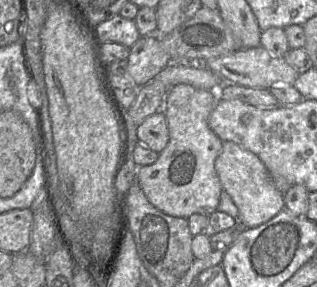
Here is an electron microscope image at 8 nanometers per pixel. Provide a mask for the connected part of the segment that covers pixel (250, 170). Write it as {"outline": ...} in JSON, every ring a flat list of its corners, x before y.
{"outline":[[224,141,222,150,215,160,215,170,222,189,230,195,238,208,238,221,242,227,258,227,284,208,284,194,277,188,261,159,253,152,232,141]]}

